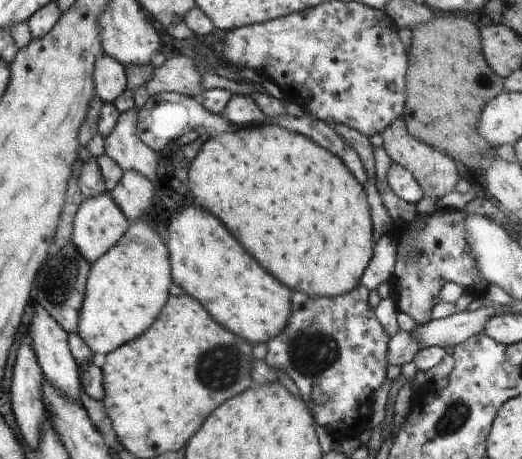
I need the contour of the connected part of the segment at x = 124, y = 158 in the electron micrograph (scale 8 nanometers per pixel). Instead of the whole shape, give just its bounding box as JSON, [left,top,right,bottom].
[103,109,159,181]

